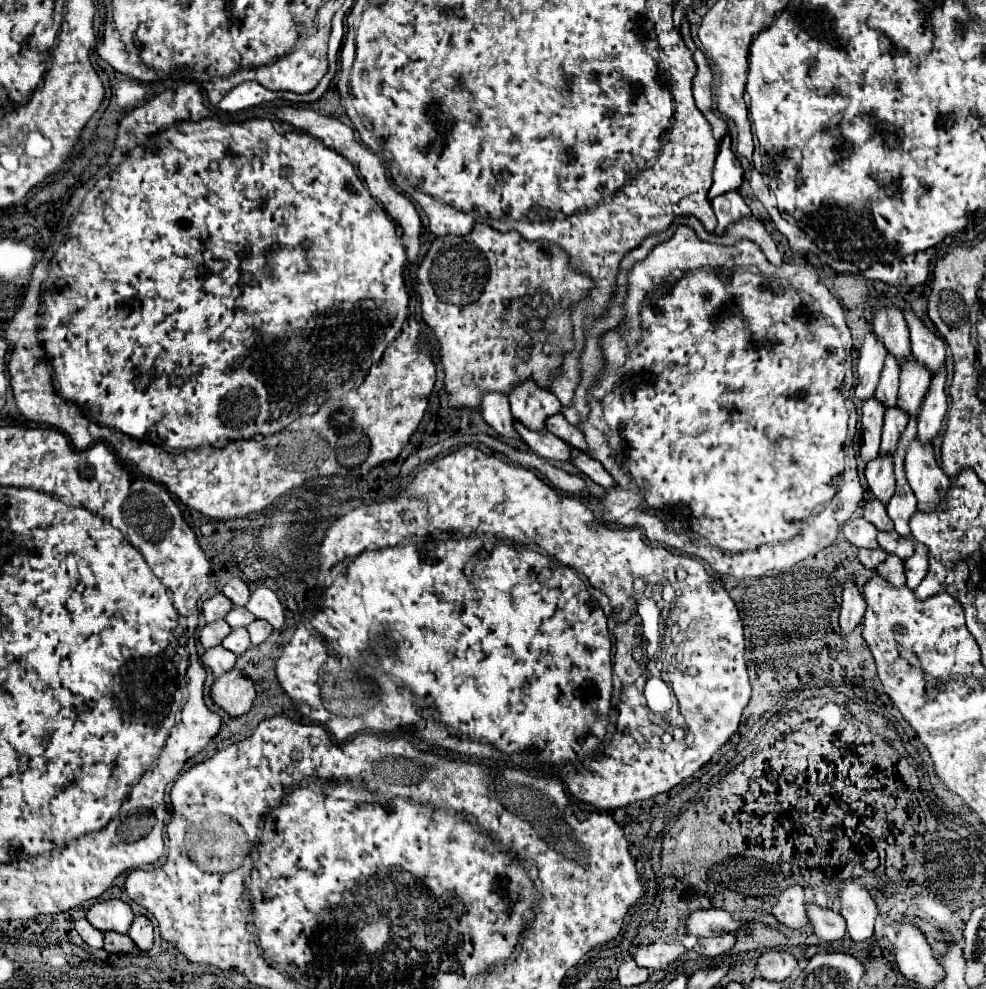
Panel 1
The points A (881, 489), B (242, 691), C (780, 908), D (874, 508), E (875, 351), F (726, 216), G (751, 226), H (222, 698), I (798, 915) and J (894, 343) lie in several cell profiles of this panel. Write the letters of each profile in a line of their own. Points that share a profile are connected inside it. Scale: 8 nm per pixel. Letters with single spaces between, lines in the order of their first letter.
A
B H
C I
D
E
F
G
J

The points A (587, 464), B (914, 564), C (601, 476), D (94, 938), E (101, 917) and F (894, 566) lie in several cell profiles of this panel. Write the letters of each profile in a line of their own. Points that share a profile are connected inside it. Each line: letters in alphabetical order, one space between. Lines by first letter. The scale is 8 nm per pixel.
A C
B
D
E
F

